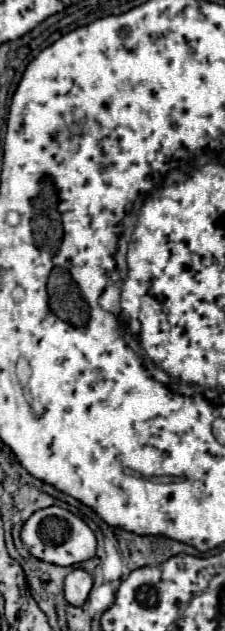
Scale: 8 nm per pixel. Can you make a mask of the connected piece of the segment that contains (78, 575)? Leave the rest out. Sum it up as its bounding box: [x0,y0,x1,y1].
[64,568,92,606]

